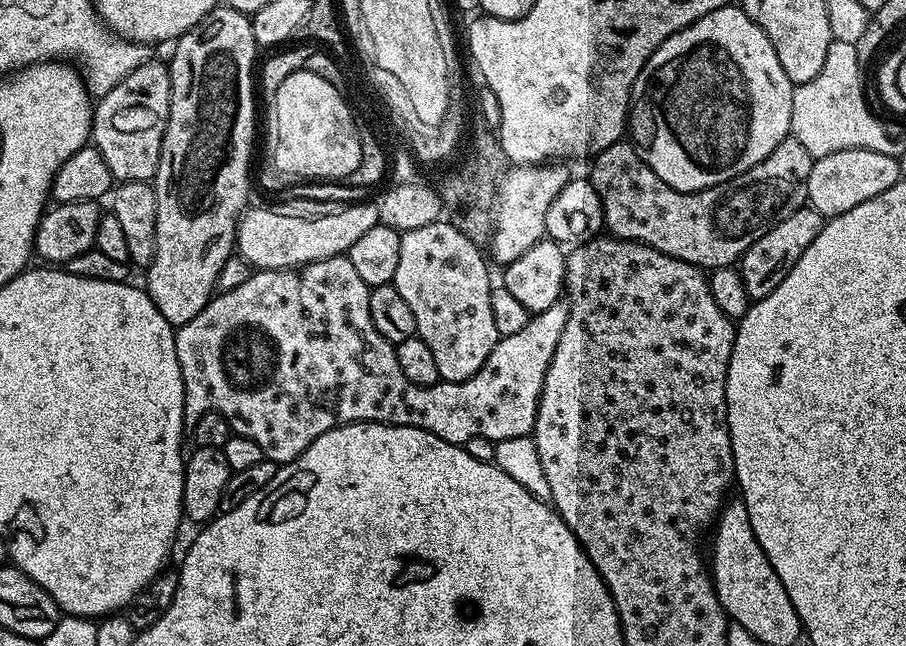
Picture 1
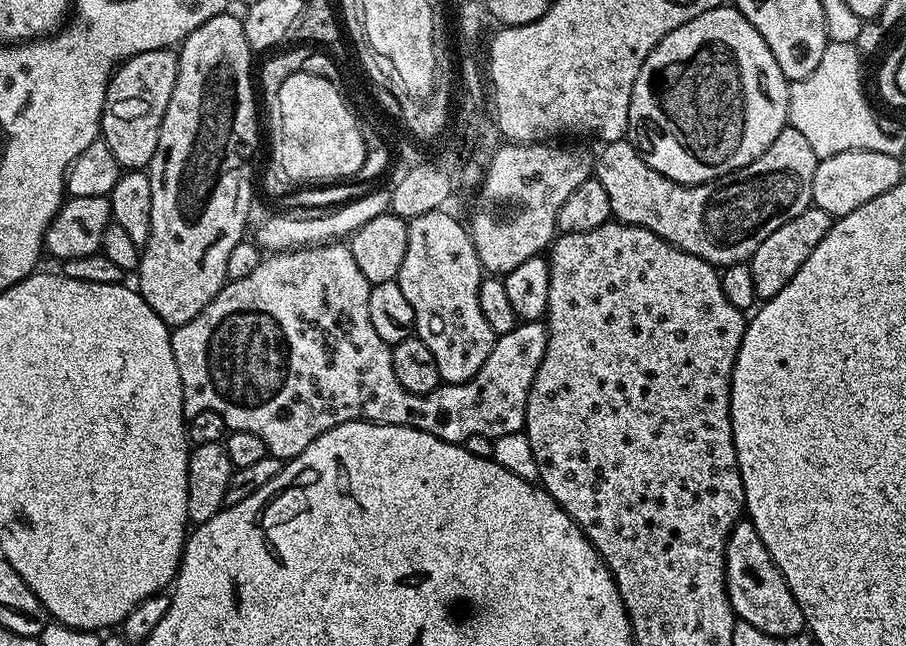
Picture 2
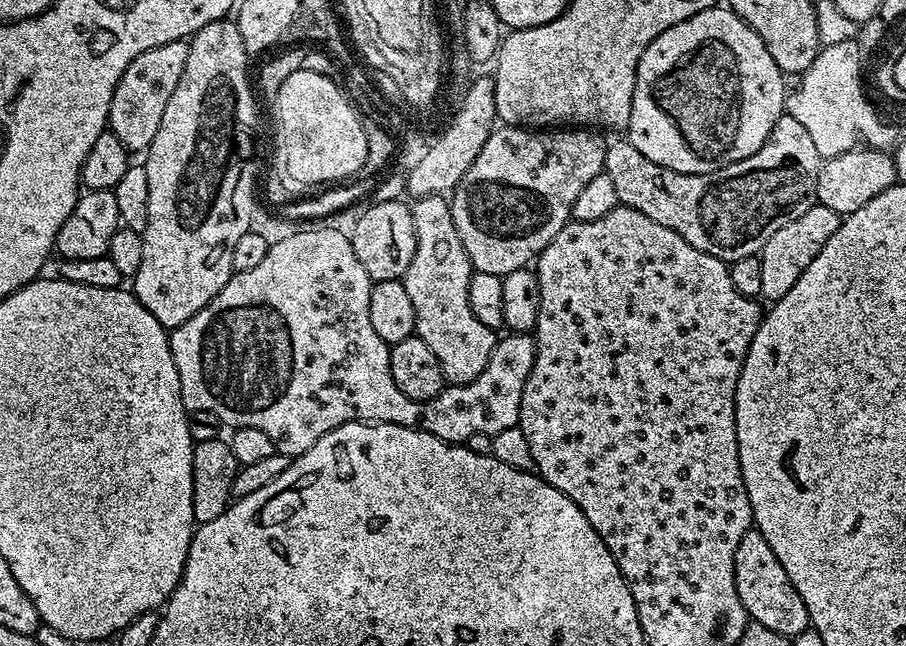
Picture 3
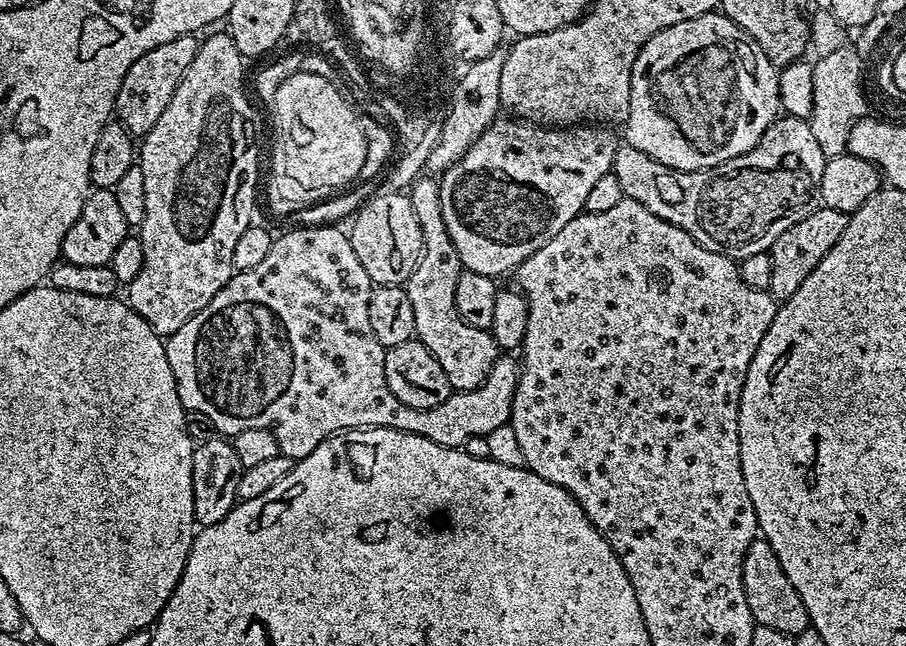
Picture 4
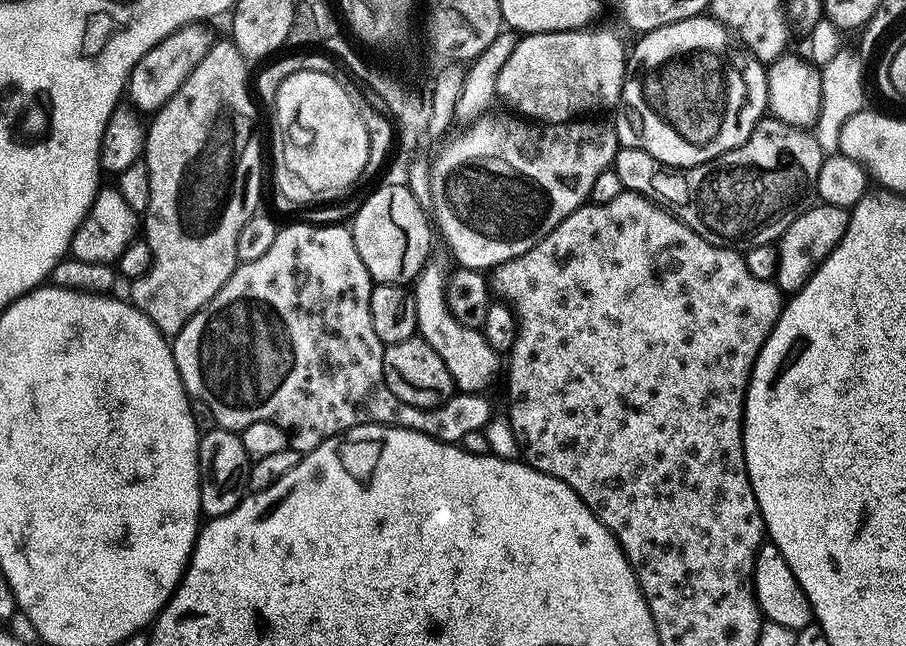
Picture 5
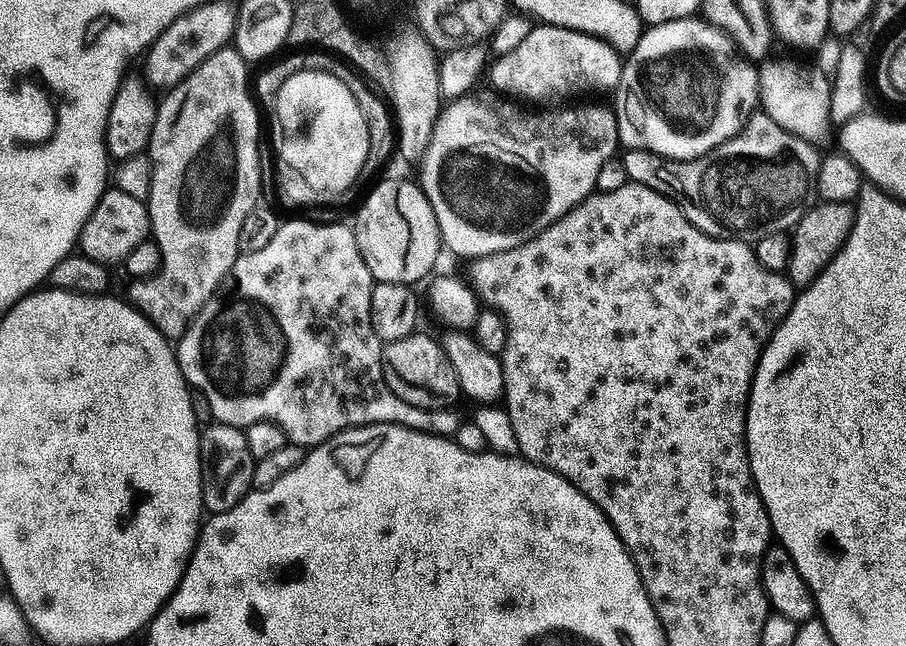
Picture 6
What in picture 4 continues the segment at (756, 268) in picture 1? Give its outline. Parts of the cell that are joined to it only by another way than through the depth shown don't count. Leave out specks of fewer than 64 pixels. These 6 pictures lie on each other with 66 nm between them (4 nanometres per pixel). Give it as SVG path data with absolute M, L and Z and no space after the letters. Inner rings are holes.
M817 206L810 214L806 214L806 218L802 218L802 222L794 222L794 226L790 226L790 230L786 230L786 234L782 234L770 245L773 270L767 291L772 293L772 297L777 302L791 298L798 290L798 286L802 286L802 282L806 282L806 278L810 278L810 274L818 266L818 262L822 262L822 258L826 258L826 254L830 254L830 250L834 250L834 242L838 242L838 238L842 238L842 234L846 230L848 217L849 213Z

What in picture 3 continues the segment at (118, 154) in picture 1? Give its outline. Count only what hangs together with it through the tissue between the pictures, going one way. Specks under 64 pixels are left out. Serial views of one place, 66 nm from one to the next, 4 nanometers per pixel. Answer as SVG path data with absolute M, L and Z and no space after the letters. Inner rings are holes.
M182 39L166 42L166 46L154 46L154 50L138 54L138 58L126 66L110 102L107 127L128 147L129 153L147 153L150 142L154 142L166 102L170 102L170 94L174 94L174 86L178 86L178 78L182 78L182 70L186 70L188 45L189 41Z

